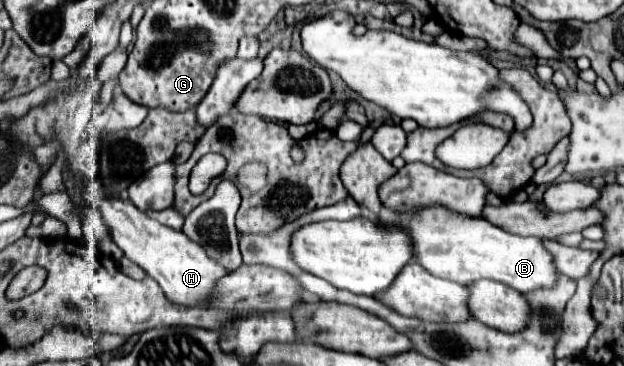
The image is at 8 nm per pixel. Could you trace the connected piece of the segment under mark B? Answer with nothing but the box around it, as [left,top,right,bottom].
[400,209,556,293]

